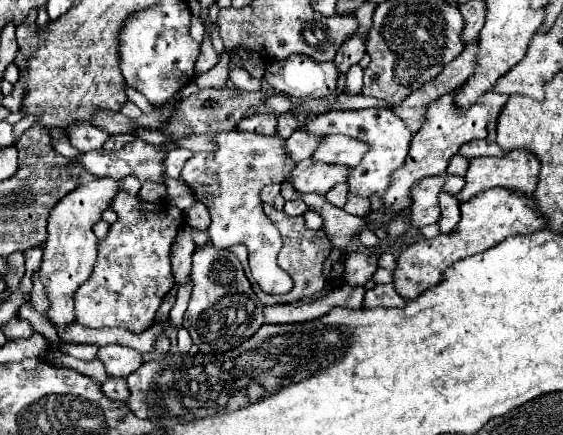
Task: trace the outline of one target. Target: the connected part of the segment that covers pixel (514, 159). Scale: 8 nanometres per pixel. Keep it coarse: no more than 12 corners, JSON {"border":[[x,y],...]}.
{"border":[[526,151],[470,161],[462,203],[504,187],[532,197],[538,159]]}

